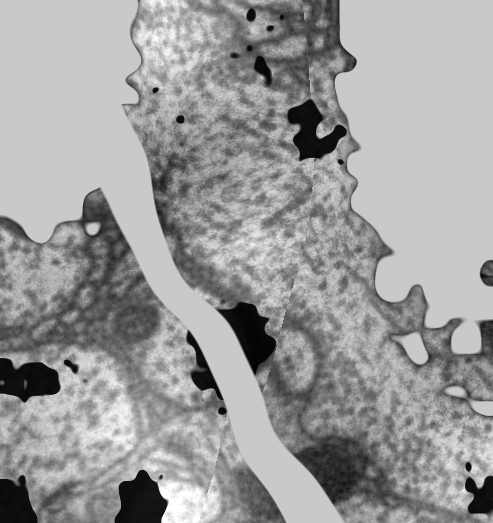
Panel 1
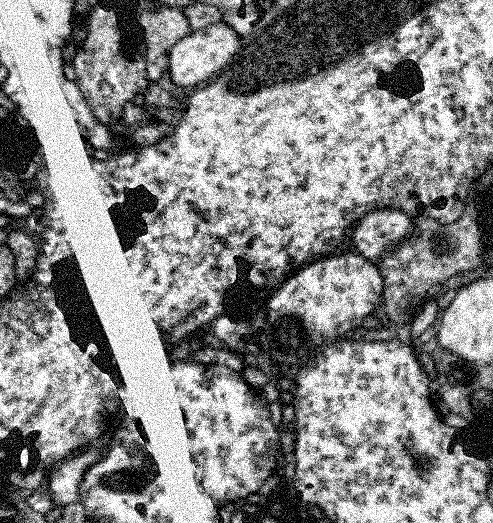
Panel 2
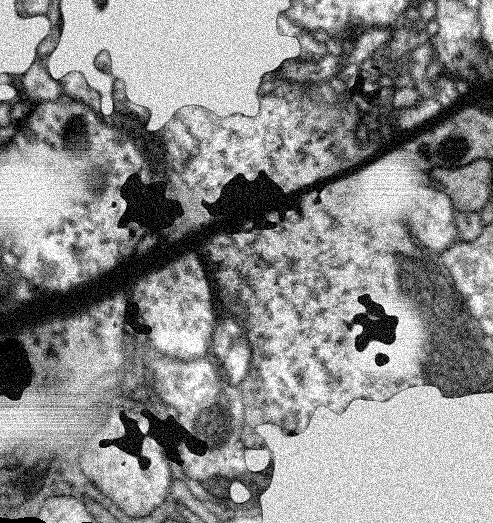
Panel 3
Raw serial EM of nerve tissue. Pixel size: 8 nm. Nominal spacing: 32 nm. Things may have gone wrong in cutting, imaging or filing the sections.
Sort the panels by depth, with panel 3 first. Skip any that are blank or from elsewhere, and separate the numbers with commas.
3, 2, 1

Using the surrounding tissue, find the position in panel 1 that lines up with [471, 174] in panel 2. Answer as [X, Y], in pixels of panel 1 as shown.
[356, 441]

